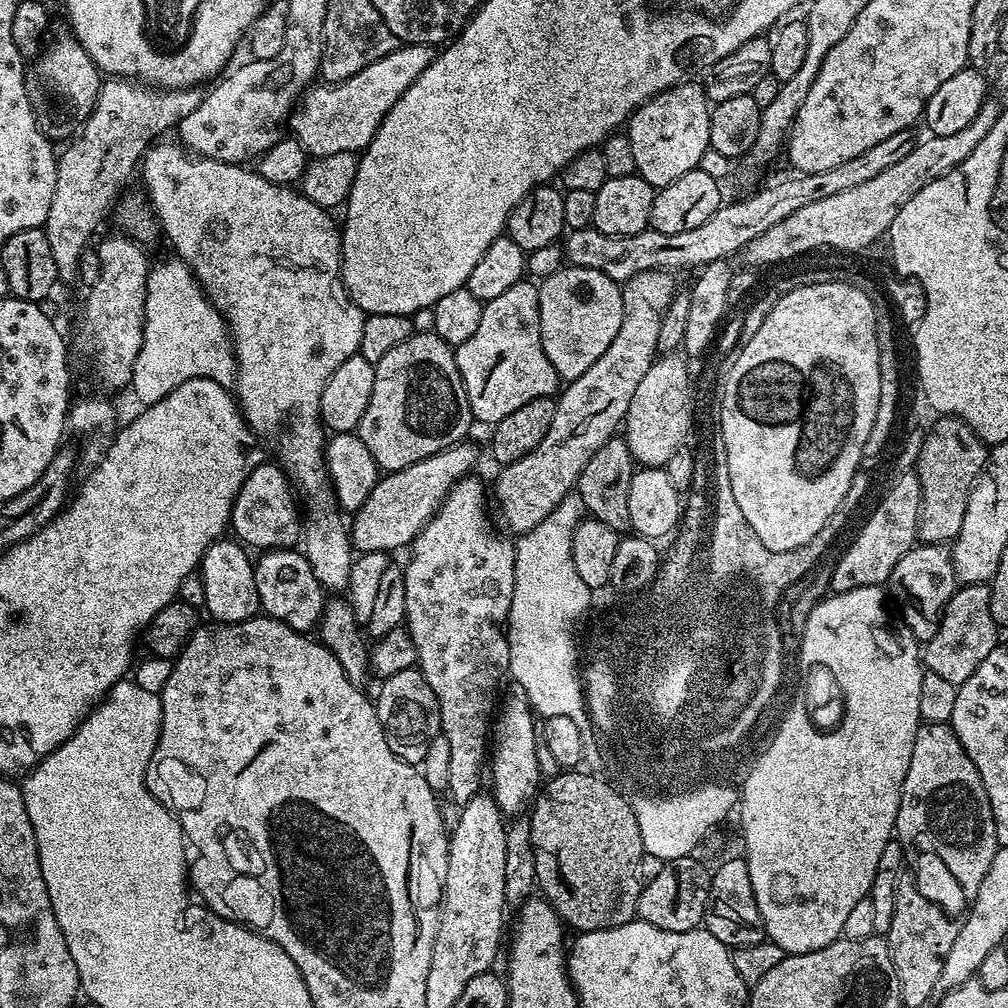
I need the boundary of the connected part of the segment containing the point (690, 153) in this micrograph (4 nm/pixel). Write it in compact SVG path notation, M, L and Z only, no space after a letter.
M685 82L677 84L651 96L632 114L626 125L630 150L634 150L636 172L643 180L659 190L674 178L682 178L690 170L700 167L702 154L710 144L710 120L712 109L703 83Z

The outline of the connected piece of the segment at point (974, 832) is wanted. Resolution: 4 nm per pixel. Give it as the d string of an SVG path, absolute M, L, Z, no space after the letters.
M921 723L914 738L914 754L910 754L910 770L902 782L895 835L905 845L913 844L913 849L938 854L964 892L975 894L982 886L1000 843L982 774L970 762L970 754L958 742L951 723Z

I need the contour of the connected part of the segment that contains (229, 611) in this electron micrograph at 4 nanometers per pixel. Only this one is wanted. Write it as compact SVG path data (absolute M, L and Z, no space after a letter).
M221 538L215 540L201 558L198 575L202 578L202 586L206 586L204 608L213 621L237 624L261 611L258 586L254 586L254 564L247 554L245 545L232 538Z

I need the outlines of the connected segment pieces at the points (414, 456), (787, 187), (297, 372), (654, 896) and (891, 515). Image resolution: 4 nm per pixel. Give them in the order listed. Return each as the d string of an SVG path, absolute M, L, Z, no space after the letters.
M418 332L406 342L394 346L376 364L374 374L374 394L370 394L370 406L362 414L358 429L360 440L374 454L374 462L385 473L397 472L414 462L422 462L442 450L452 448L465 439L474 427L470 402L466 398L466 386L456 365L453 345L447 344L435 332Z
M911 131L899 132L886 138L886 142L878 142L878 146L870 146L870 150L866 150L866 154L858 154L858 158L830 166L830 170L791 174L745 200L736 200L733 204L721 203L720 208L702 222L702 226L694 226L694 230L685 230L683 234L662 234L651 230L638 234L602 234L602 230L591 226L571 230L562 244L565 261L574 267L601 271L606 277L623 282L643 272L676 268L699 270L710 262L728 260L735 252L737 255L747 244L754 242L758 234L766 234L766 230L790 218L794 210L802 210L802 206L810 206L810 202L822 202L822 198L830 198L830 194L870 182L870 178L878 178L882 170L890 170L894 162L902 162L912 149L912 135Z
M164 142L153 143L152 147L144 153L142 161L145 188L143 191L146 193L147 203L158 221L158 228L162 236L165 236L172 243L172 248L176 251L173 253L183 260L184 265L195 274L196 280L200 283L201 288L204 289L205 296L220 311L225 324L228 325L228 330L232 337L232 350L236 354L234 395L240 405L244 419L248 422L249 428L257 434L263 434L263 432L276 432L285 423L284 444L278 445L276 452L280 455L278 457L280 467L288 475L289 481L299 491L300 488L304 491L304 500L308 503L308 520L306 516L302 524L302 551L304 557L310 562L310 570L314 574L314 578L318 578L318 582L324 589L332 594L343 593L350 582L354 549L349 525L346 520L344 524L343 518L345 519L345 517L338 511L336 497L330 487L328 469L324 466L326 432L319 421L320 399L322 398L322 390L326 390L326 382L330 382L330 374L334 374L334 370L338 370L338 366L342 366L342 362L346 362L346 358L359 353L360 343L362 342L362 326L364 325L366 314L350 298L350 294L340 277L341 229L338 227L337 221L336 224L332 221L333 213L329 209L310 202L310 198L301 196L295 187L266 182L266 178L262 178L248 166L218 162L205 156L194 156L176 142L173 142L173 144L160 143Z
M695 855L674 858L665 862L655 878L650 878L640 889L636 914L639 919L658 926L658 930L685 932L704 923L706 902L710 898L712 872Z
M905 476L900 480L900 484L896 484L896 488L890 483L888 486L893 492L887 500L882 500L883 507L873 516L872 522L868 523L855 548L844 557L839 571L834 572L831 584L833 593L849 592L866 586L887 585L894 566L898 566L898 558L902 558L902 554L909 552L917 543L922 502L920 479L917 476Z

